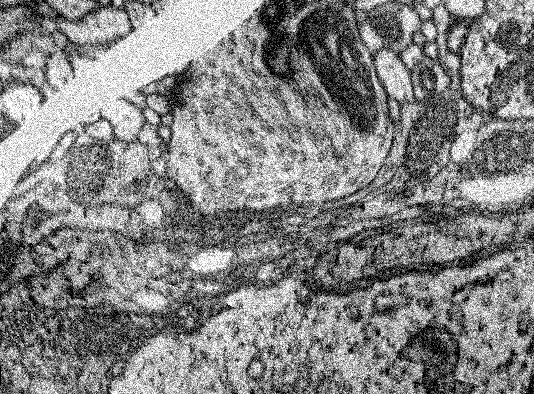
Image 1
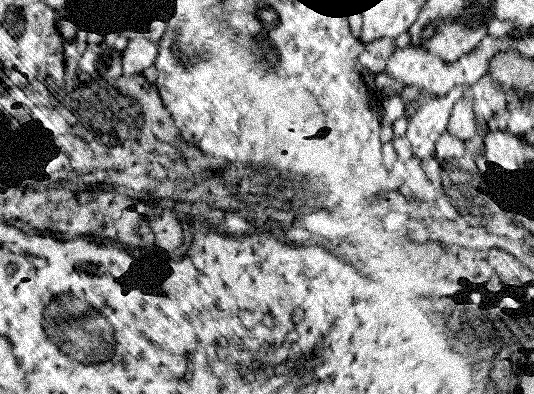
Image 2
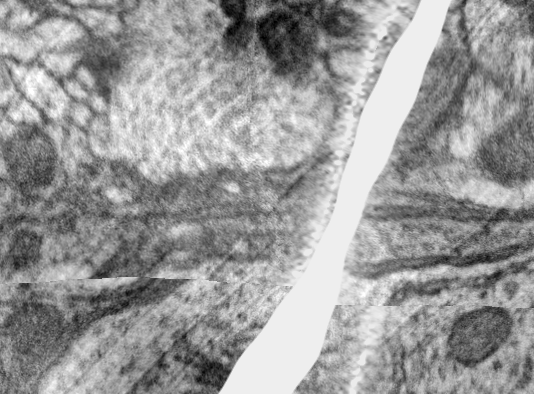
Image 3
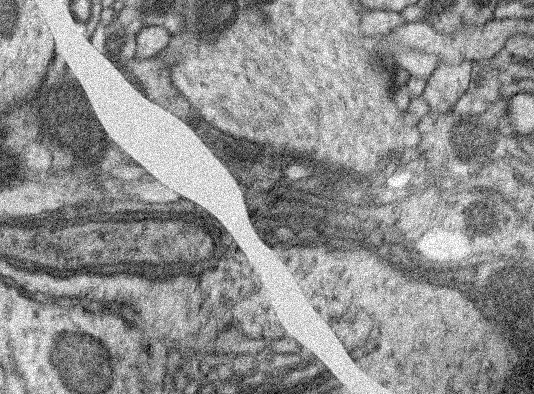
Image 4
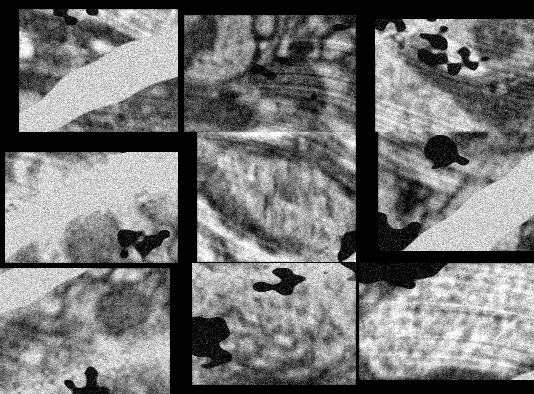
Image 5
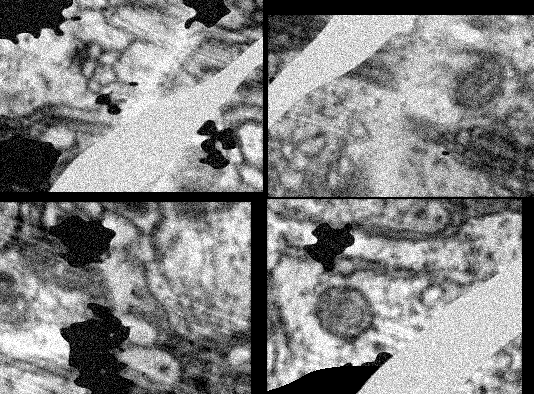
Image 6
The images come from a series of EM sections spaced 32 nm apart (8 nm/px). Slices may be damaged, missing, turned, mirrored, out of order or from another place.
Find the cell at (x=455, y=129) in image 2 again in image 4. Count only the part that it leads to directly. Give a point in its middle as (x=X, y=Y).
(x=484, y=84)

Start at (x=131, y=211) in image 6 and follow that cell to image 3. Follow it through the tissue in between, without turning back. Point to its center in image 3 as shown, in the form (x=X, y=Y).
(x=338, y=28)

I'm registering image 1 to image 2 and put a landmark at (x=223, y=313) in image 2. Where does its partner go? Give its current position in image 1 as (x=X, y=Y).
(x=326, y=354)

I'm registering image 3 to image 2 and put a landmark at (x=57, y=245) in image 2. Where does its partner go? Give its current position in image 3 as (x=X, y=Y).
(x=467, y=269)

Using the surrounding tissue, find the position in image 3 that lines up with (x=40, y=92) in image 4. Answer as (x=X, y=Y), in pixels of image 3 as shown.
(x=469, y=55)

